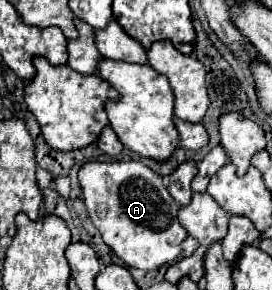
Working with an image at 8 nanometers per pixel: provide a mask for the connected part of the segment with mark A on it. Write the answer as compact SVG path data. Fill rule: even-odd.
M87 162L79 170L83 200L103 242L131 268L155 270L171 264L181 254L181 242L187 230L179 226L179 202L169 194L165 180L149 170L143 162Z

